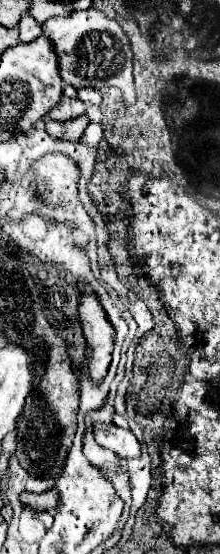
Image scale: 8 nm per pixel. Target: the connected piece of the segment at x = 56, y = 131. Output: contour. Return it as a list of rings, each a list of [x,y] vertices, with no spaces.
[[[79,116],[77,120],[69,120],[69,122],[55,122],[55,120],[47,120],[45,122],[45,132],[57,140],[79,140],[83,130],[87,128],[89,118],[87,116]]]

